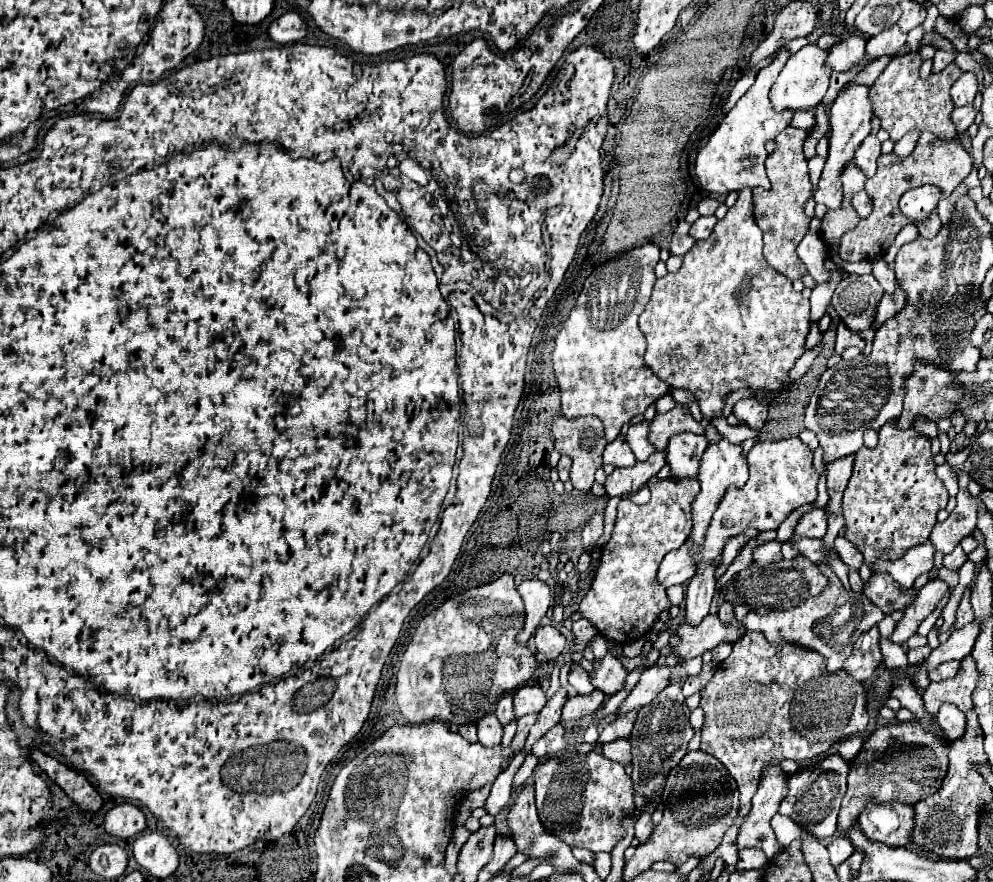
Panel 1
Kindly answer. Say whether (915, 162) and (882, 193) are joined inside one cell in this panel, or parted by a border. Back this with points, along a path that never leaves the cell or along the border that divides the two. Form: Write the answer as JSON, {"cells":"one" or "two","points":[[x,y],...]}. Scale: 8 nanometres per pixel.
{"cells":"one","points":[[896,175]]}

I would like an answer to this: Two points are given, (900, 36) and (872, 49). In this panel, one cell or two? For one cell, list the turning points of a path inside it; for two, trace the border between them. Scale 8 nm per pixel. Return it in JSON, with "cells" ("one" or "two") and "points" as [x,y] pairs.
{"cells":"one","points":[[886,39]]}

